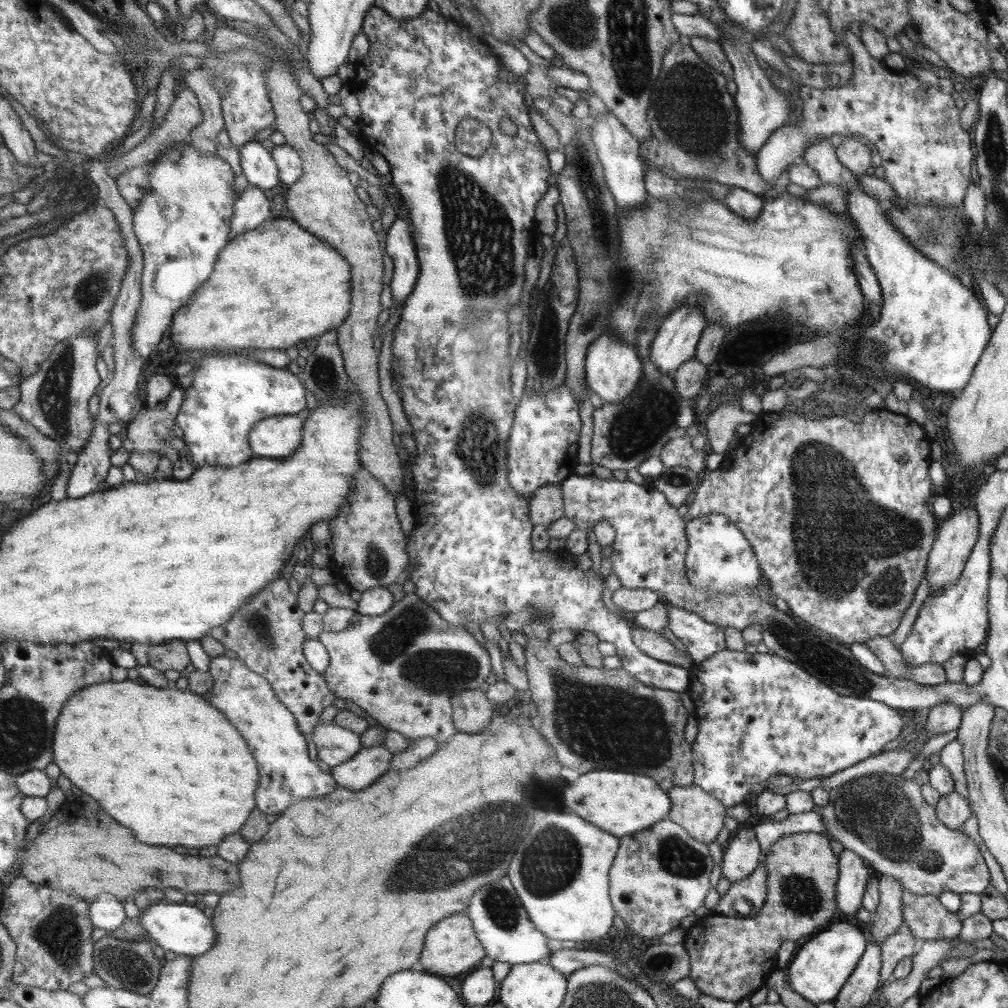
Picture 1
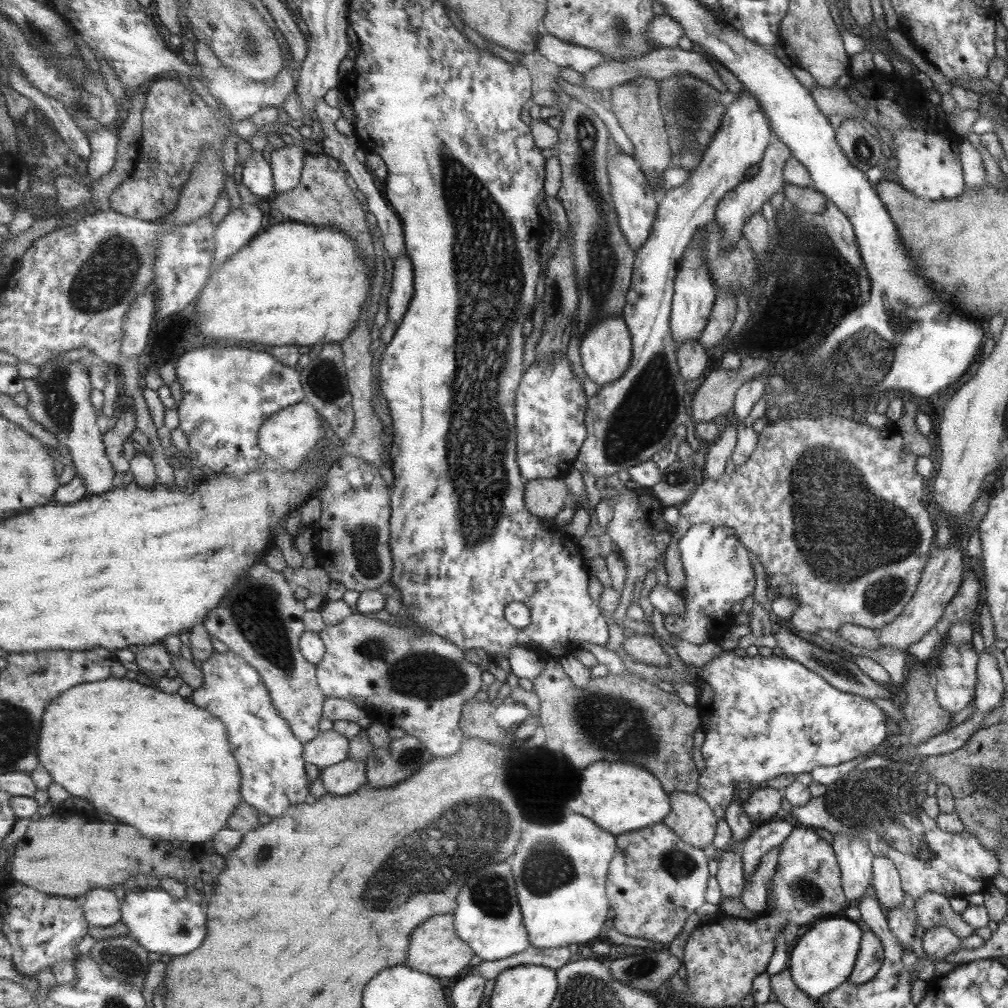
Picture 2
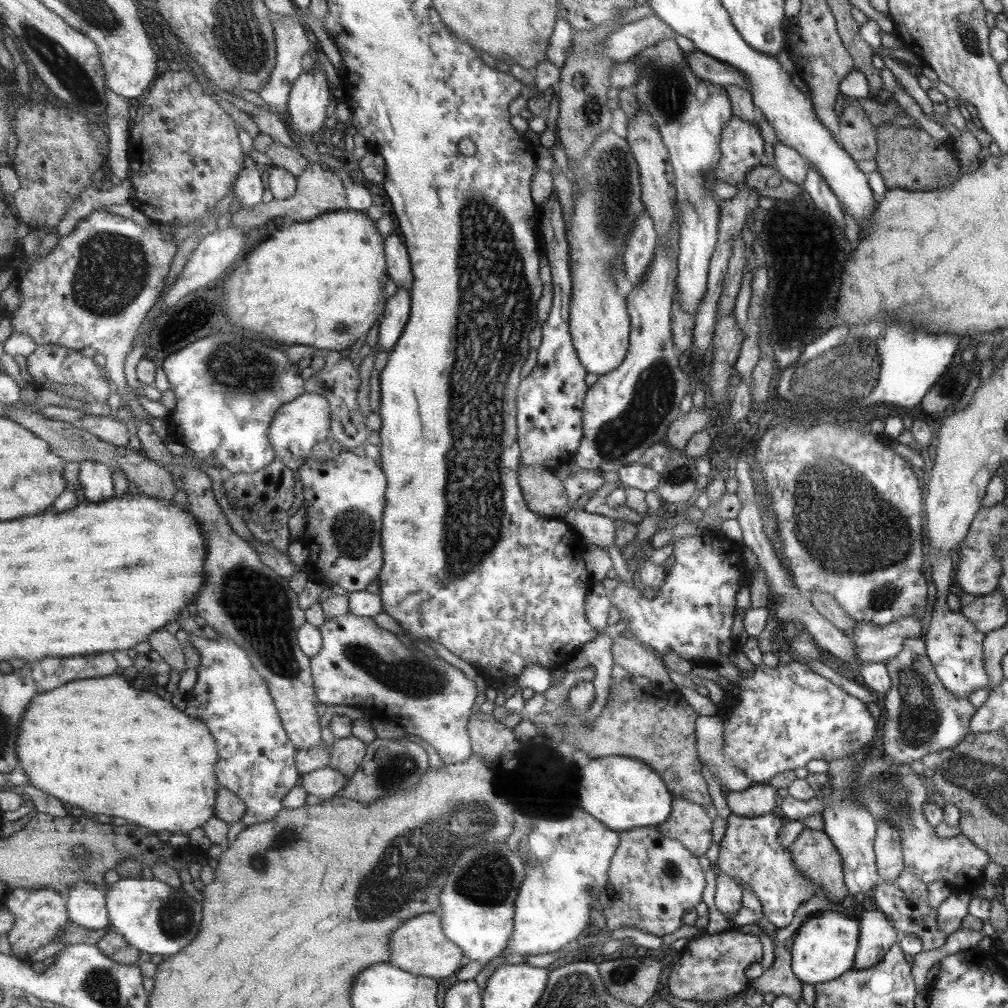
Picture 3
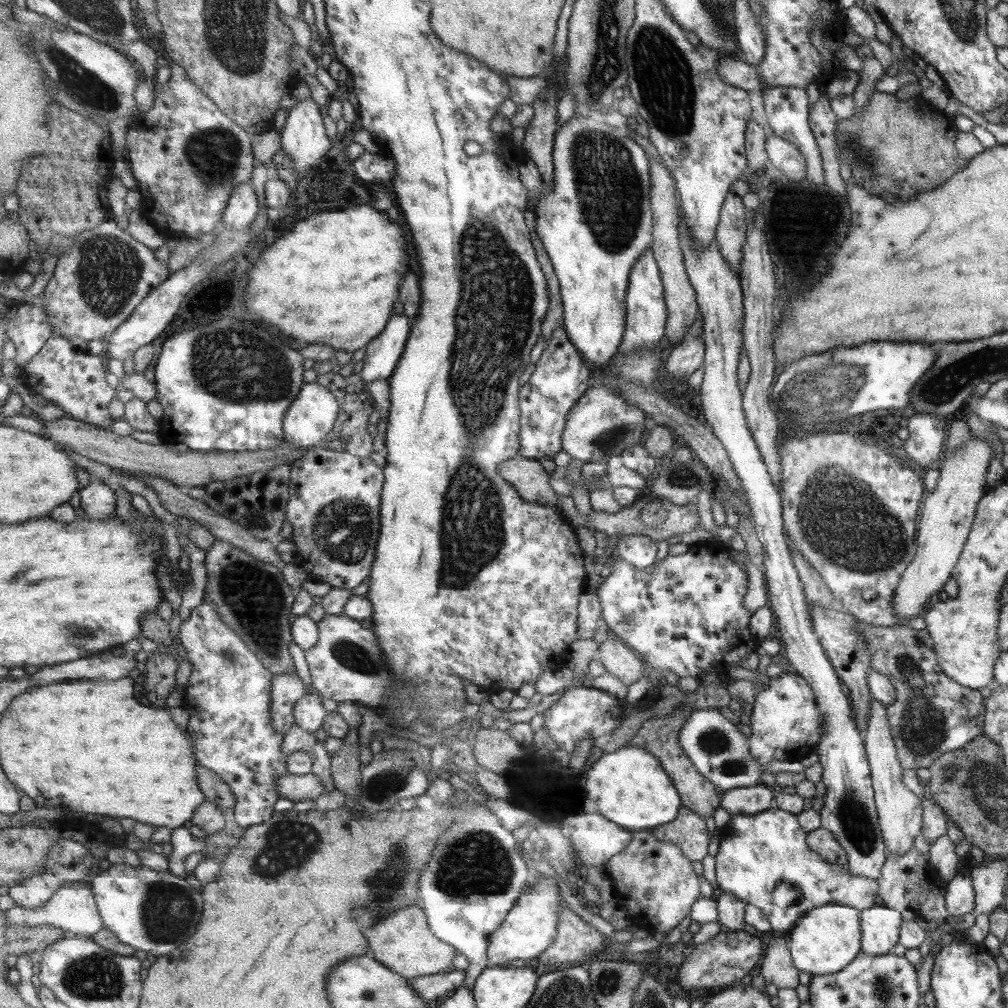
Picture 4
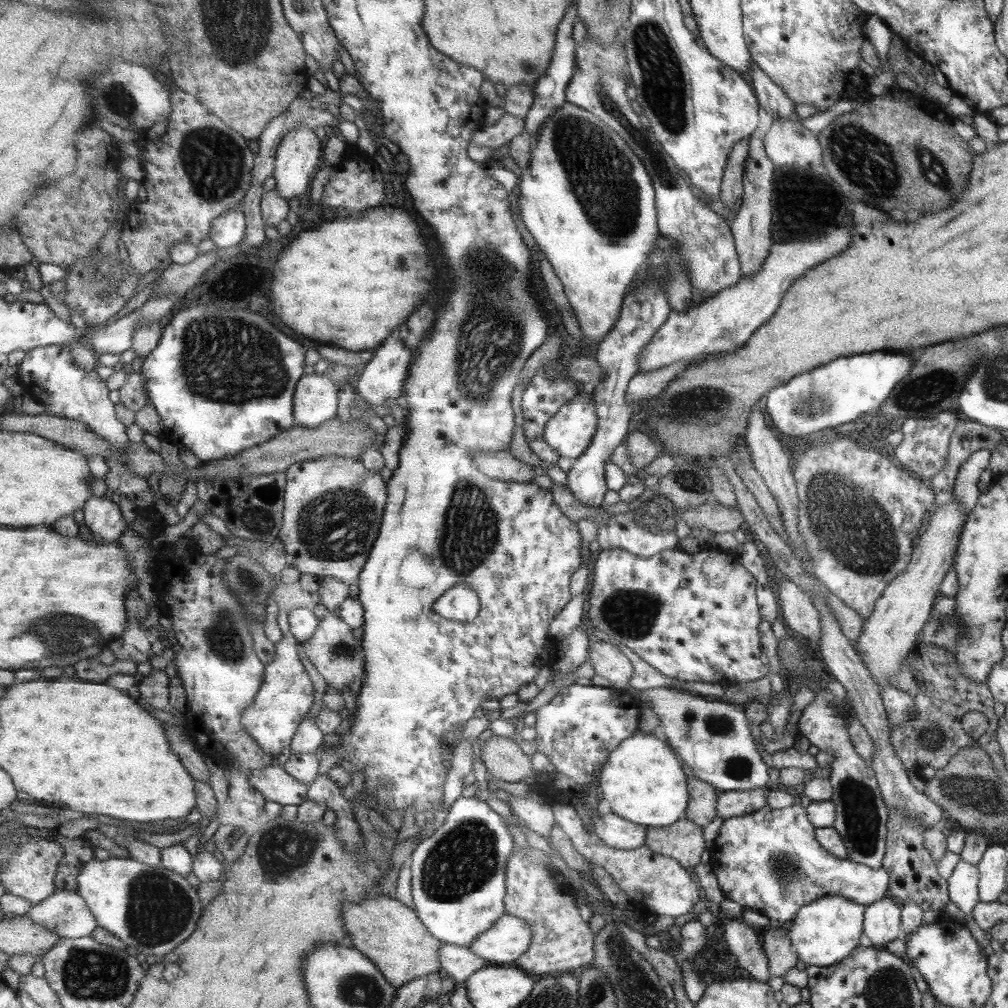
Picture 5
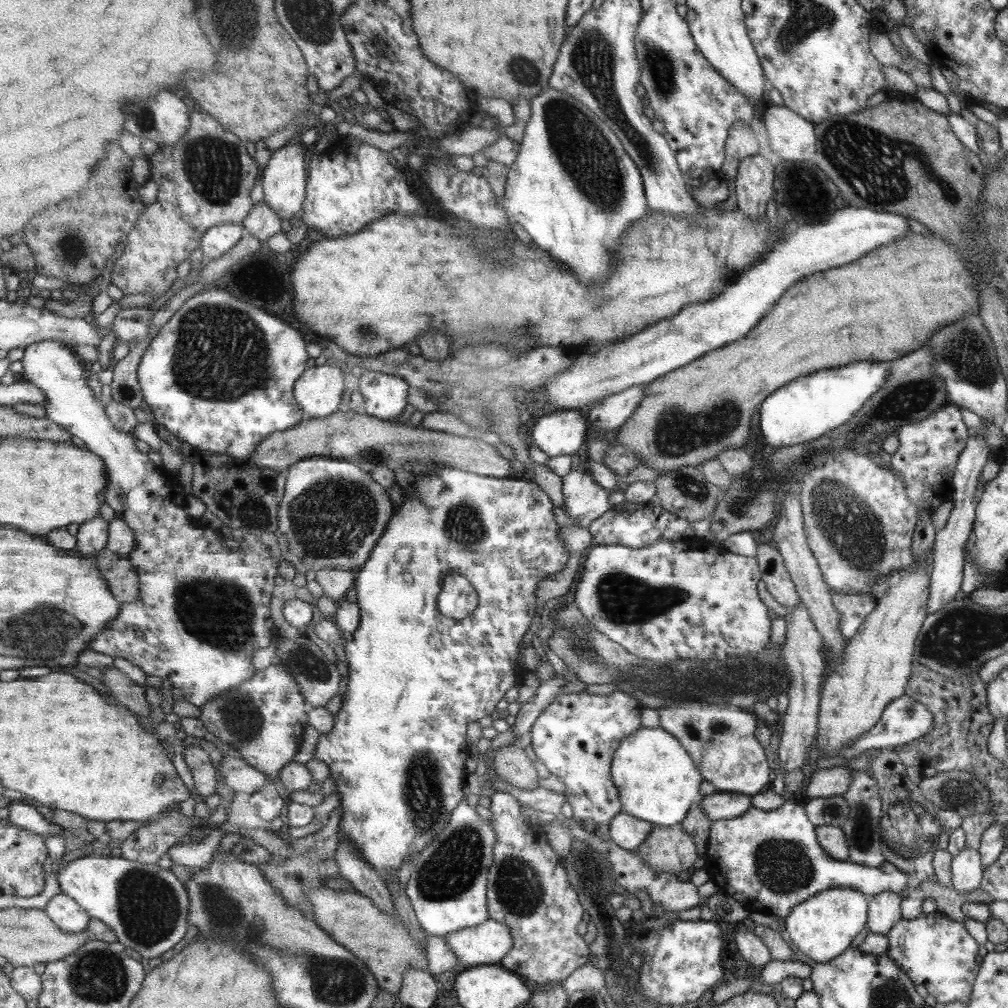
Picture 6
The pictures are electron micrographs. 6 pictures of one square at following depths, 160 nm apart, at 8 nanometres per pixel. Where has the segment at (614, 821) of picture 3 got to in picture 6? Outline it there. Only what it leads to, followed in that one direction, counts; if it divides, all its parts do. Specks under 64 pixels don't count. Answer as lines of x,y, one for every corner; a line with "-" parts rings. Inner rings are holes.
658,726
638,728
622,739
610,771
615,788
619,788
619,800
623,800
623,812
652,826
681,824
693,805
700,803
701,773
697,765
682,744

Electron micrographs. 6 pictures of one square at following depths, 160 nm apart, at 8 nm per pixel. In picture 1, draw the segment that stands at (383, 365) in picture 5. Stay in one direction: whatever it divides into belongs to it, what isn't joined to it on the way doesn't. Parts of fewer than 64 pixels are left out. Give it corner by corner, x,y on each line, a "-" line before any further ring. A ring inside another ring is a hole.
398,218
387,232
385,251
393,261
392,295
397,305
405,305
418,277
416,250
407,220

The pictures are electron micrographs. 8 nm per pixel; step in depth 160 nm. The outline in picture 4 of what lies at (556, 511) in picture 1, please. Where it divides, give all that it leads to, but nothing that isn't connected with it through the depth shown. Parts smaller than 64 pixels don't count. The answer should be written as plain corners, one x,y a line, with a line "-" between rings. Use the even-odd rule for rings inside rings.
512,456
498,464
498,472
528,503
541,503
546,507
557,506
558,497
549,486
549,475
537,460

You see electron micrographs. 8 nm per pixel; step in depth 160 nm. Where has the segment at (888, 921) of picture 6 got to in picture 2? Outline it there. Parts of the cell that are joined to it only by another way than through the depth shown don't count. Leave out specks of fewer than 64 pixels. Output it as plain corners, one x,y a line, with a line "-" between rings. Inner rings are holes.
865,929
862,942
859,943
858,959
850,972
848,982
854,985
869,982
881,970
884,955
884,948
879,937

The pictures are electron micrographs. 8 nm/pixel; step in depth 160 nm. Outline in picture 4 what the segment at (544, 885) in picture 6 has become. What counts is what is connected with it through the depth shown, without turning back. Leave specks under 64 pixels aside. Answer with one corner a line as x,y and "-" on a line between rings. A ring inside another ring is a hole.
558,900
558,910
558,931
554,934
553,942
536,956
537,964
543,966
573,964
597,950
603,942
603,934
599,938
599,932
575,916
565,900

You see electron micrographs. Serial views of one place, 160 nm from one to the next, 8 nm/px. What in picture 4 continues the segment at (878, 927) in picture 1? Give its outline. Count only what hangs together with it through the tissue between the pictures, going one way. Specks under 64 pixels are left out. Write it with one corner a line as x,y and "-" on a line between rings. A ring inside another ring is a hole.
870,696
870,707
868,708
868,719
866,720
867,728
865,734
862,735
862,739
865,744
866,757
869,761
870,778
873,782
874,790
874,804
878,812
878,826
882,832
882,838
886,844
887,852
891,852
895,856
901,856
912,847
914,840
922,831
922,812
921,804
919,804
921,798
917,798
913,792
909,792
903,786
903,781
901,781
903,769
897,760
896,748
889,730
888,720
886,719
885,707
886,705
881,704

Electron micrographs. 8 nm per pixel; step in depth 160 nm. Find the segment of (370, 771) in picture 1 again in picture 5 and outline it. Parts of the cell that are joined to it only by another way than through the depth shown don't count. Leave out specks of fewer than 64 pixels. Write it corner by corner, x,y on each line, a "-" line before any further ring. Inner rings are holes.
283,765
258,768
250,772
251,785
263,793
267,801
278,804
296,805
297,808
308,801
309,786
297,781

